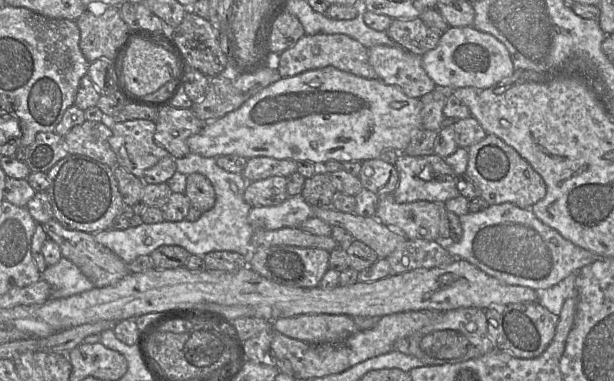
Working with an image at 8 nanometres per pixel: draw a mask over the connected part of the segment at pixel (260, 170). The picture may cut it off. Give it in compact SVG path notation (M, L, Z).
M266 156L248 158L242 176L254 182L272 176L288 177L297 172L297 162L291 159L276 159Z

